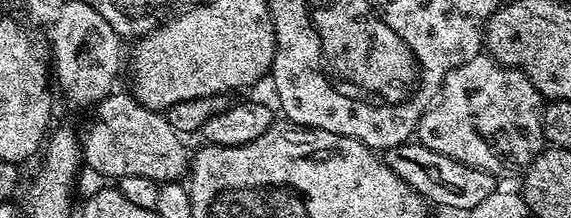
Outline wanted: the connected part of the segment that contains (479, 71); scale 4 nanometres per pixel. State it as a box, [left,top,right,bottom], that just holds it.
[414,52,546,176]

